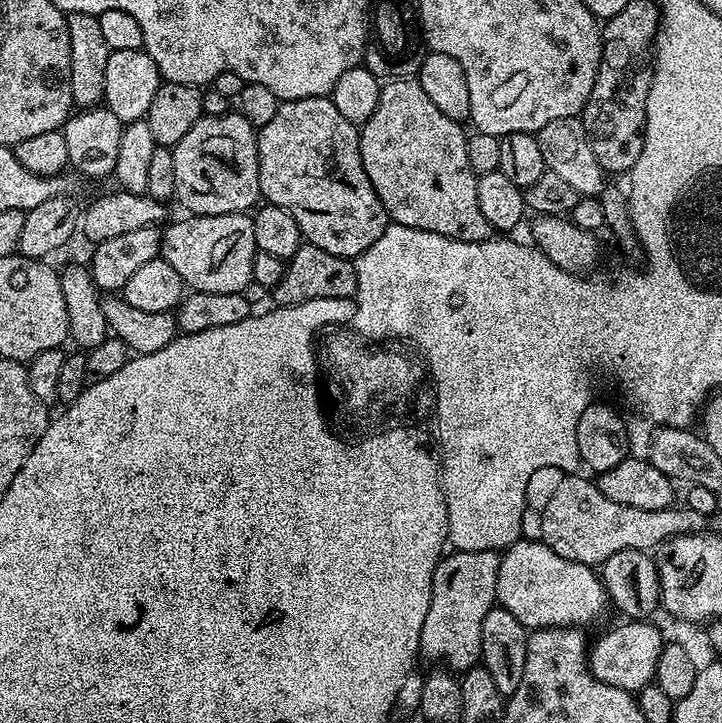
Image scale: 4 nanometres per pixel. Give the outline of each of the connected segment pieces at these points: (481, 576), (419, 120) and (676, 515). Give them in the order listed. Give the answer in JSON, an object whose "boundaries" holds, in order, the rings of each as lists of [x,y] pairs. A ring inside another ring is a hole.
{"boundaries":[[[[455,550],[449,551],[436,564],[436,569],[432,575],[432,593],[430,594],[430,610],[426,614],[426,622],[422,622],[422,634],[420,635],[420,656],[423,659],[436,660],[441,665],[447,666],[453,673],[463,674],[468,668],[475,668],[481,663],[482,657],[482,622],[486,618],[486,614],[497,603],[496,599],[496,574],[499,570],[501,557],[495,552],[458,552]]],[[[419,79],[389,80],[381,87],[378,106],[375,108],[374,114],[370,114],[370,118],[360,128],[360,153],[362,154],[362,166],[366,170],[366,178],[370,178],[382,206],[388,212],[388,219],[391,223],[410,226],[414,230],[426,230],[430,234],[442,234],[446,238],[462,242],[487,240],[493,235],[494,230],[490,226],[490,222],[486,222],[486,217],[483,216],[482,210],[478,206],[478,190],[476,189],[478,177],[476,172],[471,169],[469,157],[466,154],[468,136],[460,128],[463,128],[461,121],[446,118],[446,114],[442,114],[442,110],[438,110],[438,106],[434,106],[434,102],[430,102],[430,97],[426,94],[426,90],[422,90]]],[[[542,466],[542,470],[530,474],[528,500],[520,523],[527,539],[540,541],[574,562],[602,566],[618,550],[651,553],[670,538],[705,531],[704,516],[696,508],[638,510],[634,506],[622,506],[622,502],[610,502],[602,494],[599,483],[592,481],[591,484],[580,475],[554,466]]]]}

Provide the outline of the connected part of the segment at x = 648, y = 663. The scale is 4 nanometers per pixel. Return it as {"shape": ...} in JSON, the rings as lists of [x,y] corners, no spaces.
{"shape":[[[628,620],[620,623],[624,624],[610,629],[597,644],[595,641],[591,645],[588,653],[588,668],[594,674],[594,678],[598,678],[598,682],[606,682],[606,686],[618,686],[618,690],[639,694],[646,685],[655,681],[658,656],[662,654],[666,641],[652,623],[643,620]]]}

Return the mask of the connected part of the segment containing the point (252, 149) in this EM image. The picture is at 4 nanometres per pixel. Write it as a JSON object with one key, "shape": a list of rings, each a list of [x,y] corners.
{"shape":[[[230,110],[225,116],[201,116],[197,124],[190,126],[182,142],[171,145],[175,199],[188,208],[184,210],[194,216],[217,216],[247,213],[257,207],[261,199],[257,135],[257,129],[239,110]]]}

